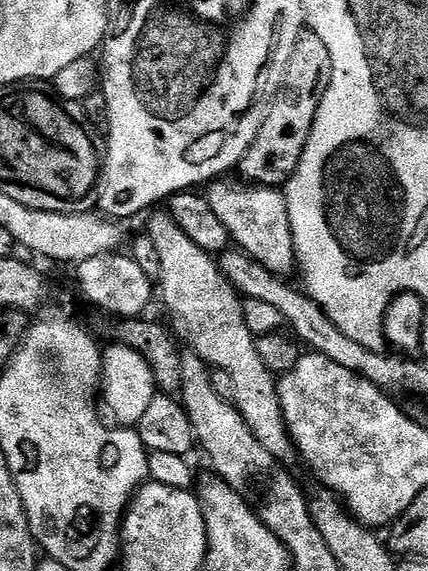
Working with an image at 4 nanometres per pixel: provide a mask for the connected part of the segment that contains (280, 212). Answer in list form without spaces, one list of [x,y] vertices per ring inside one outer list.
[[[214,180],[208,183],[207,197],[211,212],[219,216],[219,220],[227,228],[230,239],[272,274],[289,276],[292,270],[294,273],[297,253],[284,189],[246,184],[241,180],[225,181],[229,180]]]

